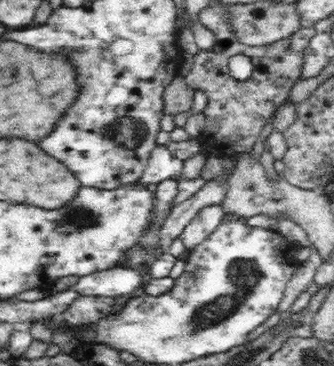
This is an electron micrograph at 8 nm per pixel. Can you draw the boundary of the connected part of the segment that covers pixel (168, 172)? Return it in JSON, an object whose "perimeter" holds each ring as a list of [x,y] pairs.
{"perimeter":[[[155,147],[146,170],[137,180],[138,186],[148,186],[148,184],[158,184],[164,180],[175,180],[184,177],[184,161],[176,158],[167,147]]]}

